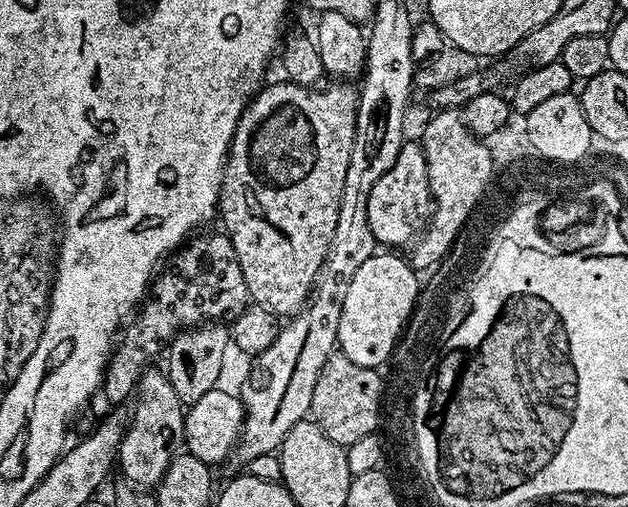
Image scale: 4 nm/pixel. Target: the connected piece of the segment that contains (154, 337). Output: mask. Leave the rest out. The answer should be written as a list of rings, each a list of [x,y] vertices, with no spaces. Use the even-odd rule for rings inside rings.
[[[197,234],[189,238],[159,268],[150,284],[150,294],[143,300],[138,314],[119,332],[112,356],[108,359],[108,368],[104,370],[102,395],[116,403],[112,405],[123,404],[120,402],[135,392],[144,372],[155,364],[152,362],[159,355],[161,358],[166,345],[180,332],[190,327],[234,321],[249,307],[246,277],[238,253],[234,253],[234,245],[227,234],[219,234]]]

